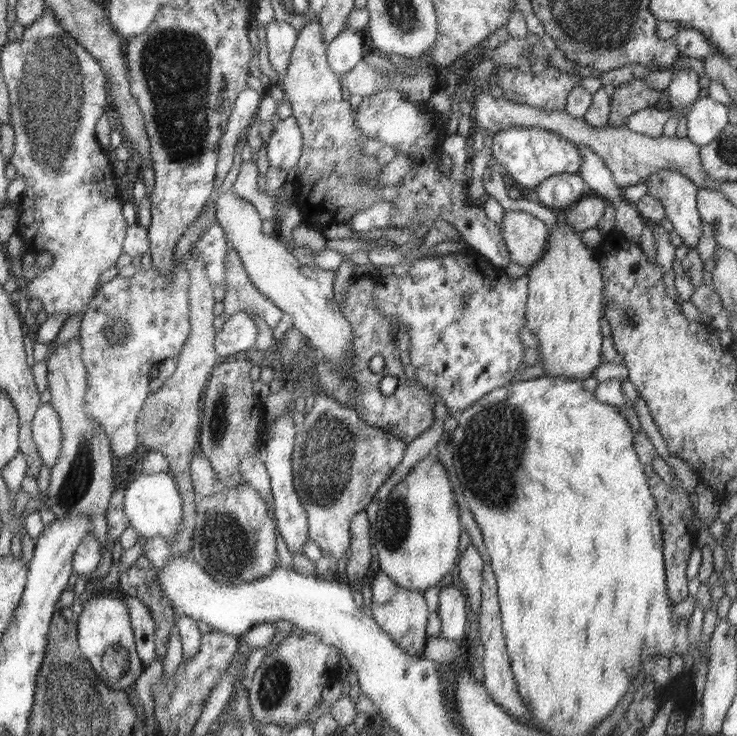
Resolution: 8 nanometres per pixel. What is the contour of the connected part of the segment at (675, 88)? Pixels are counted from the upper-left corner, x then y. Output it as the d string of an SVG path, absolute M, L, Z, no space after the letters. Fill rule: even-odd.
M685 68L674 71L674 78L665 88L669 94L670 108L688 111L690 104L696 102L700 97L700 84L698 74L692 68Z

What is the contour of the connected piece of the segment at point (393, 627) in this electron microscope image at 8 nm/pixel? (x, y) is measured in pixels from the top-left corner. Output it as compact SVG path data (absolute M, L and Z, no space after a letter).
M380 571L372 580L372 607L370 614L376 623L390 636L399 648L409 656L420 658L424 651L426 639L426 622L428 622L428 606L422 596L423 591L402 588L393 578Z

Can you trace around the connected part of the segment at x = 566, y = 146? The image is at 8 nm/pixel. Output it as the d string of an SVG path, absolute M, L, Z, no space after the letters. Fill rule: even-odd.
M541 127L510 128L496 133L493 140L492 158L497 159L497 162L506 168L506 174L525 187L527 192L550 176L579 173L581 163L584 161L579 147L558 136L556 132L544 131Z

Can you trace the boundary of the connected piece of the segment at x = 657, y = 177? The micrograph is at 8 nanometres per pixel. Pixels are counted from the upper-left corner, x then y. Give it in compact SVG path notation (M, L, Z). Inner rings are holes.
M664 168L648 175L647 195L655 197L666 210L673 230L682 238L684 245L696 248L702 235L701 216L697 209L699 189L687 176Z

